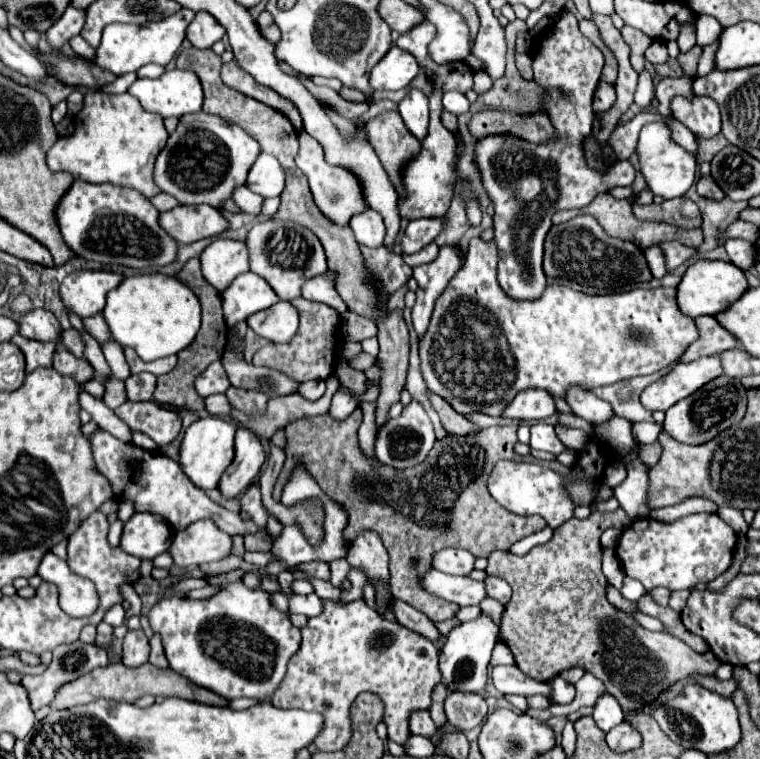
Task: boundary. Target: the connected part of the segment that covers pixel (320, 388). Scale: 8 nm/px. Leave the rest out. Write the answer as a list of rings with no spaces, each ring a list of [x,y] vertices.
[[[324,380],[302,382],[302,386],[300,386],[300,394],[304,394],[304,398],[310,398],[310,400],[318,400],[318,396],[322,396],[324,390],[326,390]]]

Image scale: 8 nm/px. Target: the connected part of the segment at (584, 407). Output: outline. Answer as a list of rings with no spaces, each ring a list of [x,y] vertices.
[[[576,388],[576,392],[572,392],[566,402],[572,406],[576,416],[584,418],[592,426],[602,426],[614,416],[614,410],[606,400],[600,400],[598,396],[592,396],[592,392],[584,392],[582,388]]]

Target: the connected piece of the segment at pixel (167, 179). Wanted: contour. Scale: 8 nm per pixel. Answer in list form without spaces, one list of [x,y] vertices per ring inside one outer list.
[[[206,112],[184,114],[156,160],[154,180],[162,192],[172,194],[180,204],[210,204],[220,208],[232,190],[246,182],[246,174],[258,154],[256,140],[240,126]]]

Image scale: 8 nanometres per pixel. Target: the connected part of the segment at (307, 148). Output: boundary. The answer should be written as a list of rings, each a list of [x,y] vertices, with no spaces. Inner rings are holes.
[[[300,132],[300,152],[296,156],[296,166],[306,174],[308,182],[310,182],[310,190],[312,190],[312,196],[314,196],[314,202],[316,206],[320,208],[320,212],[332,222],[332,224],[338,224],[338,226],[348,226],[350,224],[350,218],[368,210],[370,206],[366,204],[364,200],[364,192],[362,192],[362,182],[358,180],[358,176],[342,166],[332,166],[326,162],[324,158],[324,148],[322,144],[312,138],[308,132]]]

